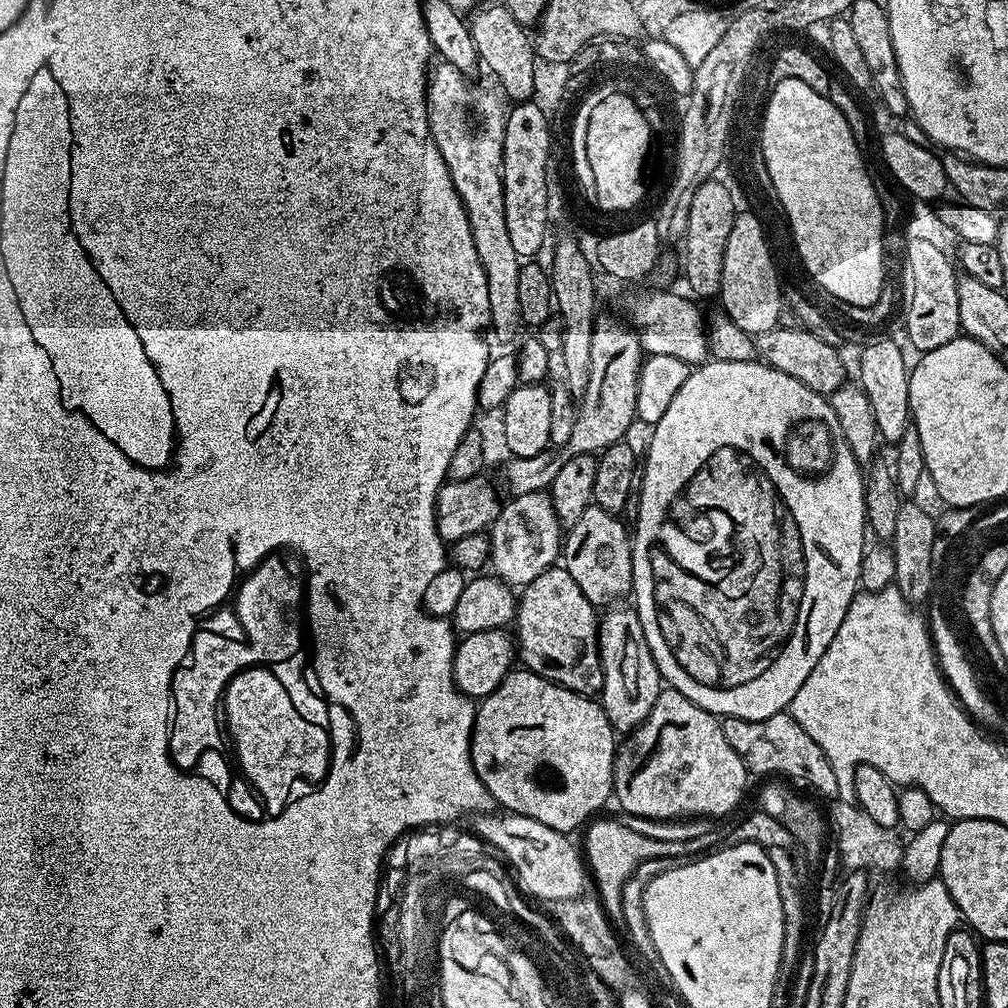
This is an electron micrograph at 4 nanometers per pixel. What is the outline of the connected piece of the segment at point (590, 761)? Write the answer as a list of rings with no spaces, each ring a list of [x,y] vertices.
[[[513,670],[509,672],[506,679],[503,680],[491,694],[483,697],[483,699],[479,701],[476,709],[476,724],[472,728],[472,765],[478,774],[478,778],[482,778],[486,790],[490,790],[493,801],[495,801],[499,807],[501,804],[501,806],[504,807],[501,809],[507,810],[509,813],[525,816],[526,818],[534,818],[538,822],[542,822],[542,826],[550,826],[554,830],[565,834],[572,834],[572,831],[574,831],[580,823],[583,825],[585,822],[591,821],[593,817],[597,815],[595,812],[598,811],[607,800],[611,801],[613,799],[612,771],[614,770],[614,762],[616,761],[617,747],[617,733],[612,731],[612,727],[606,718],[603,707],[601,707],[595,699],[582,696],[579,692],[566,690],[562,685],[550,682],[546,678],[542,678],[538,674],[527,670]]]

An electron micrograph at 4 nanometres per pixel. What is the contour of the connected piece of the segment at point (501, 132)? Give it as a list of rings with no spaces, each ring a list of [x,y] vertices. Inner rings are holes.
[[[440,62],[431,69],[428,77],[428,125],[430,126],[430,132],[434,138],[434,142],[438,146],[438,152],[442,154],[442,158],[450,170],[450,178],[454,182],[454,190],[460,195],[460,201],[464,203],[464,209],[468,215],[474,248],[478,250],[480,265],[486,274],[486,294],[488,295],[488,319],[490,321],[490,328],[491,331],[496,331],[498,339],[513,339],[512,341],[515,341],[518,333],[521,331],[519,328],[522,328],[520,307],[518,306],[518,274],[520,273],[522,258],[514,250],[514,245],[510,243],[510,233],[506,231],[506,210],[504,209],[504,173],[502,169],[504,167],[504,135],[506,134],[506,118],[508,117],[509,107],[509,101],[506,99],[504,92],[502,92],[499,87],[493,86],[493,88],[483,88],[482,85],[475,84],[475,82],[472,81],[472,78],[469,78],[465,73],[460,72],[457,66]]]

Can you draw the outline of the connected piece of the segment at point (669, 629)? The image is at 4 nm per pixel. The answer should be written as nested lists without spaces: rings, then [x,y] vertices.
[[[709,359],[695,370],[689,371],[686,386],[682,386],[682,390],[674,394],[674,402],[670,402],[666,414],[662,414],[651,432],[648,461],[643,461],[642,464],[644,485],[641,490],[641,512],[631,537],[631,595],[636,596],[634,607],[646,634],[650,654],[661,677],[671,687],[713,716],[737,716],[747,720],[770,718],[791,705],[802,682],[810,678],[810,670],[818,666],[818,658],[826,654],[834,634],[838,634],[838,626],[842,626],[842,618],[846,618],[850,602],[858,595],[860,567],[866,551],[866,476],[862,471],[861,461],[856,459],[852,447],[846,442],[829,397],[820,396],[810,390],[810,386],[802,386],[798,378],[790,378],[790,374],[782,374],[782,370],[774,370],[768,364],[756,360],[722,362]]]

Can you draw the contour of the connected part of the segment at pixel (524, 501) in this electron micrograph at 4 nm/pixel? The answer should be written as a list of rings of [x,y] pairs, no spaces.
[[[547,491],[512,496],[509,501],[490,529],[490,568],[505,584],[523,586],[557,563],[562,552],[562,525]]]

